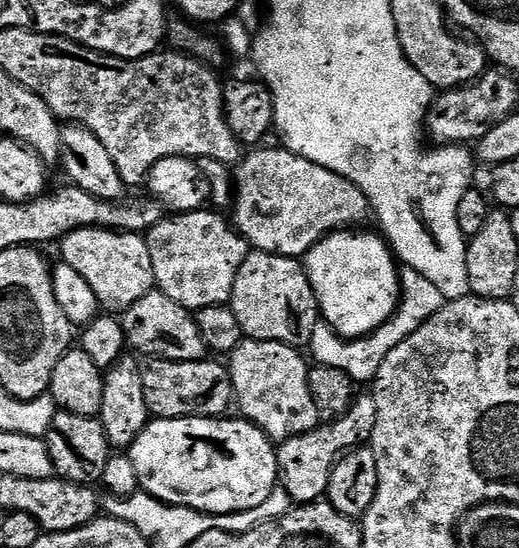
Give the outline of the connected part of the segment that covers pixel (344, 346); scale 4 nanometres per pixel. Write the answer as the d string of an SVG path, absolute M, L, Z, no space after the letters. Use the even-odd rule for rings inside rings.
M405 289L392 319L378 328L371 336L348 341L339 336L329 324L320 322L316 330L313 331L313 338L310 339L308 345L309 353L311 351L315 358L313 361L317 365L328 365L334 369L344 370L346 374L354 379L355 383L371 383L374 377L377 376L379 368L383 365L388 354L397 346L398 341L406 340L419 329L419 326L430 320L432 312L431 309L428 310L429 291L424 290Z

